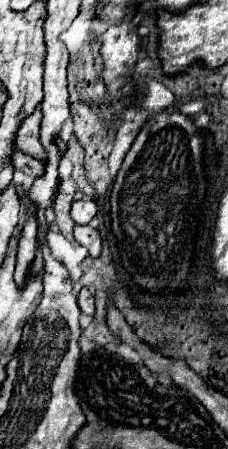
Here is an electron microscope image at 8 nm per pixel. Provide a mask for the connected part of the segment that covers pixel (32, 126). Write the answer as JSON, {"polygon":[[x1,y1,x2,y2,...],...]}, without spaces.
{"polygon":[[36,108,30,116,26,116,22,122,20,122,20,128,16,132,16,148,18,150,24,150,26,154,34,156,36,160,46,160,46,154,44,154,44,148,38,140,38,130,40,130,40,120,42,120,42,114,40,110]]}

